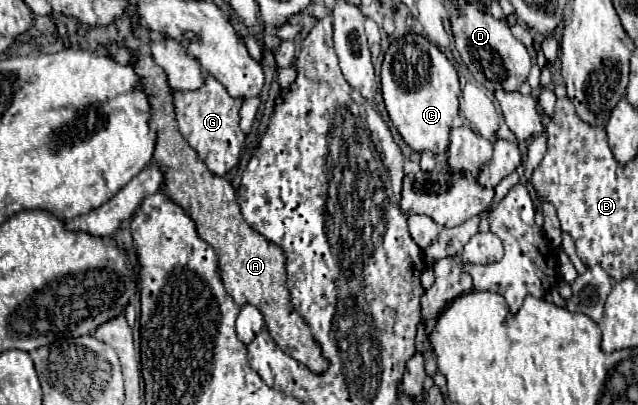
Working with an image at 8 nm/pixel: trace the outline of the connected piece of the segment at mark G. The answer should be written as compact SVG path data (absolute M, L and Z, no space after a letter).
M204 76L204 84L198 90L172 92L172 98L180 134L198 152L198 158L208 166L212 174L224 176L232 166L236 166L246 140L246 134L240 130L242 100L232 98L226 88L212 76Z

